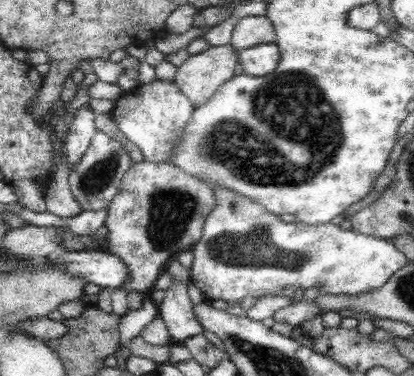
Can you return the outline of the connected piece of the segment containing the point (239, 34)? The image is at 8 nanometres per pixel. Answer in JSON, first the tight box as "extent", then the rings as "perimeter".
{"extent":[230,16,277,52],"perimeter":[[[245,16],[233,27],[230,44],[238,52],[262,44],[277,44],[275,28],[265,16]]]}

